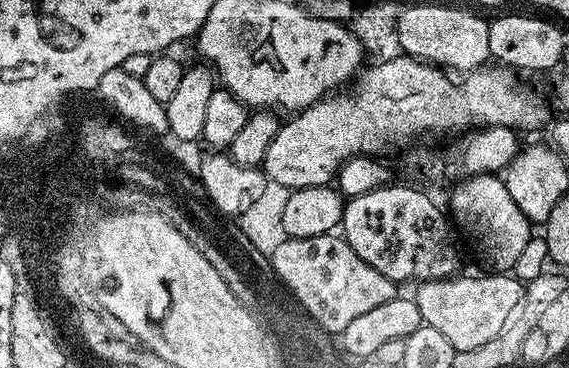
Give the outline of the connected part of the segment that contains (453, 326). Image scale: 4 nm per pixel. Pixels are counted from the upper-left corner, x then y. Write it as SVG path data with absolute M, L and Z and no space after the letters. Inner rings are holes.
M484 272L481 278L439 278L421 282L415 287L420 321L430 328L438 328L458 352L482 348L486 340L494 340L506 324L506 316L514 312L524 294L522 282L511 273Z

